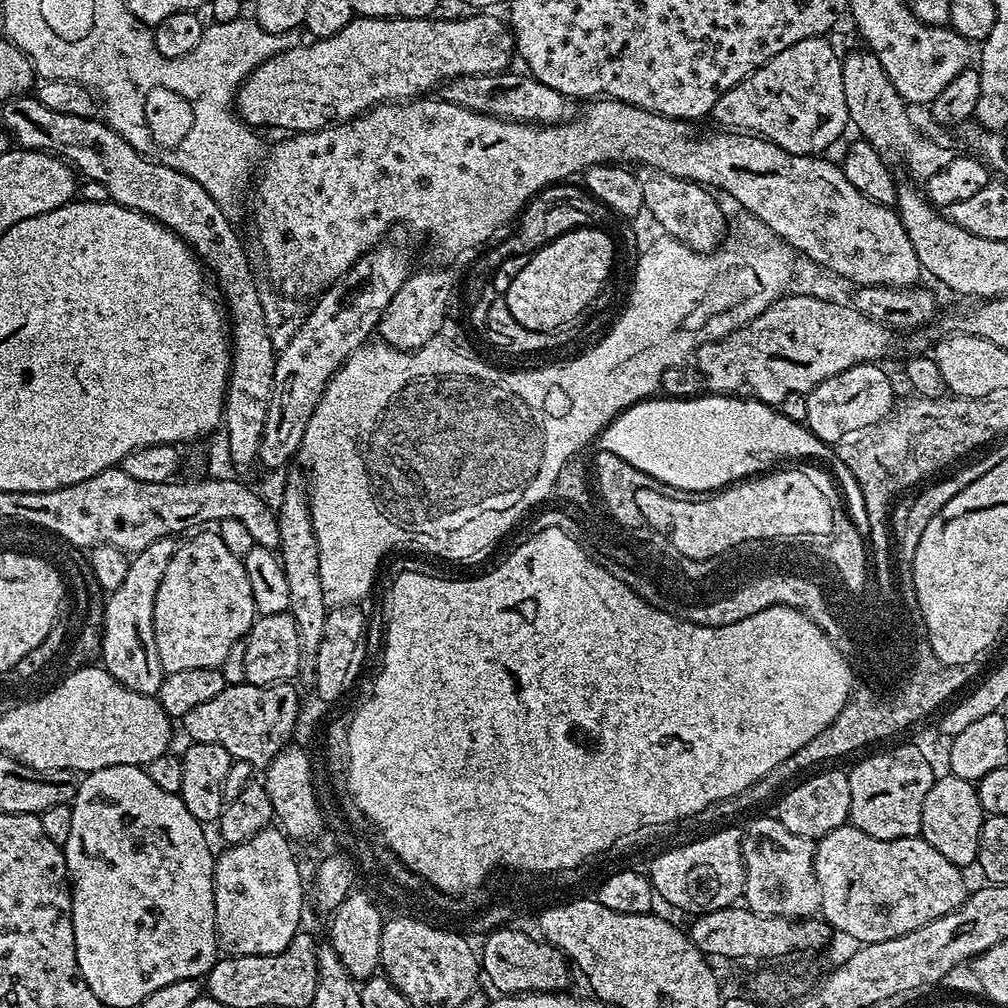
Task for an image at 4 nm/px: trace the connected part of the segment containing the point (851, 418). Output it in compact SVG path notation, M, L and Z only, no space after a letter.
M879 363L859 364L842 374L834 374L834 378L826 378L807 393L806 427L825 444L832 446L842 434L850 434L850 430L862 430L862 426L870 426L887 416L894 407L892 377L880 369Z

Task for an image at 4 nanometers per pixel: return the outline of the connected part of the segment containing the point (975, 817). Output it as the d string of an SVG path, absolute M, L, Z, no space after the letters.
M944 774L930 786L926 802L922 802L920 836L926 842L930 842L930 846L934 846L934 850L938 850L938 854L943 854L950 862L958 866L972 866L976 864L978 838L982 834L985 815L982 802L978 802L975 783Z

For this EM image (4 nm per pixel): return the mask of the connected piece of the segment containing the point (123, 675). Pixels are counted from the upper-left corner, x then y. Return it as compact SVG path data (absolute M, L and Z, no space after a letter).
M164 536L158 542L150 542L146 550L135 553L129 559L122 586L107 593L104 602L102 666L123 688L146 696L155 696L166 675L154 642L154 598L158 598L162 574L166 574L166 566L170 566L170 558L176 553L178 544L174 541L172 536Z

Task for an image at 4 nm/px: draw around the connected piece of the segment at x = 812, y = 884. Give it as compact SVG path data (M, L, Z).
M775 815L752 820L742 832L744 845L743 903L754 914L808 918L820 911L816 845L807 836L790 834Z

